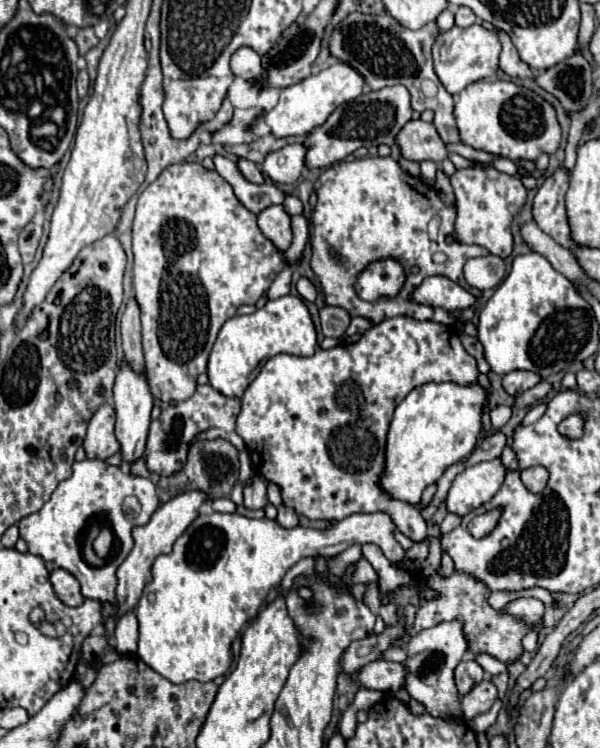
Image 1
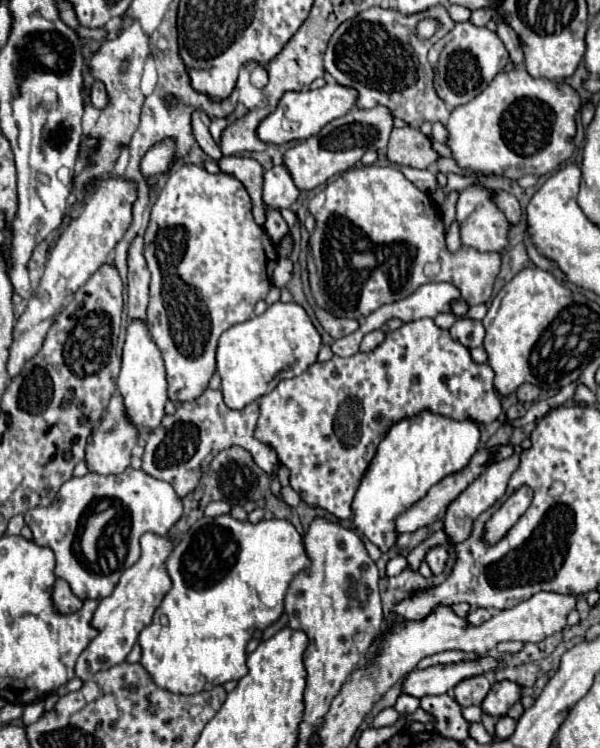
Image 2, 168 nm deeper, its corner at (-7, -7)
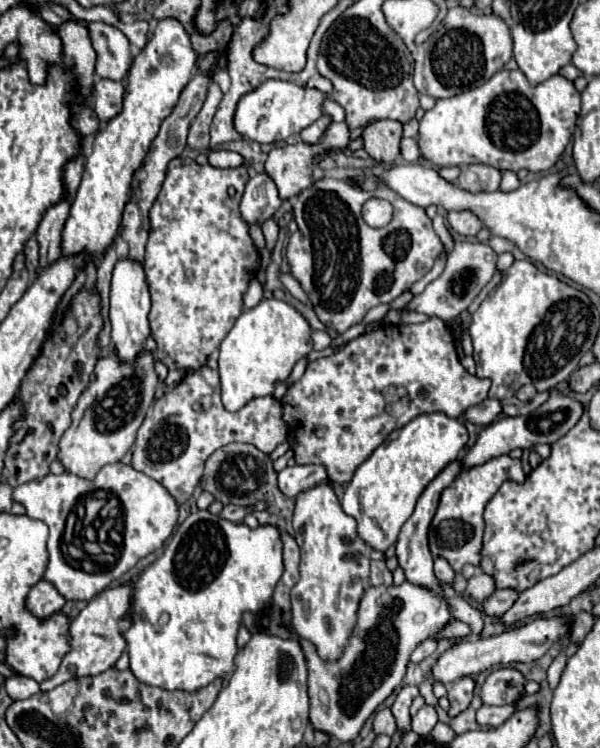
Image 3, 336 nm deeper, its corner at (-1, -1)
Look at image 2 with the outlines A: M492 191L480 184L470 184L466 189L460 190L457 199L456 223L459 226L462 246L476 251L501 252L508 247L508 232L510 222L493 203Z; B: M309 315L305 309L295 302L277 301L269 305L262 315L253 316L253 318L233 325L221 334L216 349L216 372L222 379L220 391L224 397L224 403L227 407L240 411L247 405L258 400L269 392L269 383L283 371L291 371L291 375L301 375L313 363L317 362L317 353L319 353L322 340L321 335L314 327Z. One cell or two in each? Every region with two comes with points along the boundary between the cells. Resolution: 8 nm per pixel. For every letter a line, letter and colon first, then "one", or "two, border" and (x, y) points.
A: one
B: one

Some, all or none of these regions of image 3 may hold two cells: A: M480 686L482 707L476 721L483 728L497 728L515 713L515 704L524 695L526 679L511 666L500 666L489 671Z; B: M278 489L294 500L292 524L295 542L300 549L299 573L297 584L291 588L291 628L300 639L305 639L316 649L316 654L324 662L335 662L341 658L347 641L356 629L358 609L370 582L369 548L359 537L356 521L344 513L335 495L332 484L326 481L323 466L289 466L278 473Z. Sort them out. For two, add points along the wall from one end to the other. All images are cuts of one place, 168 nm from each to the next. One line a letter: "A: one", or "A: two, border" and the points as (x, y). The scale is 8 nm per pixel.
A: two, border (482, 704), (498, 705), (514, 704)
B: two, border (325, 481), (307, 490), (303, 490), (293, 499)

